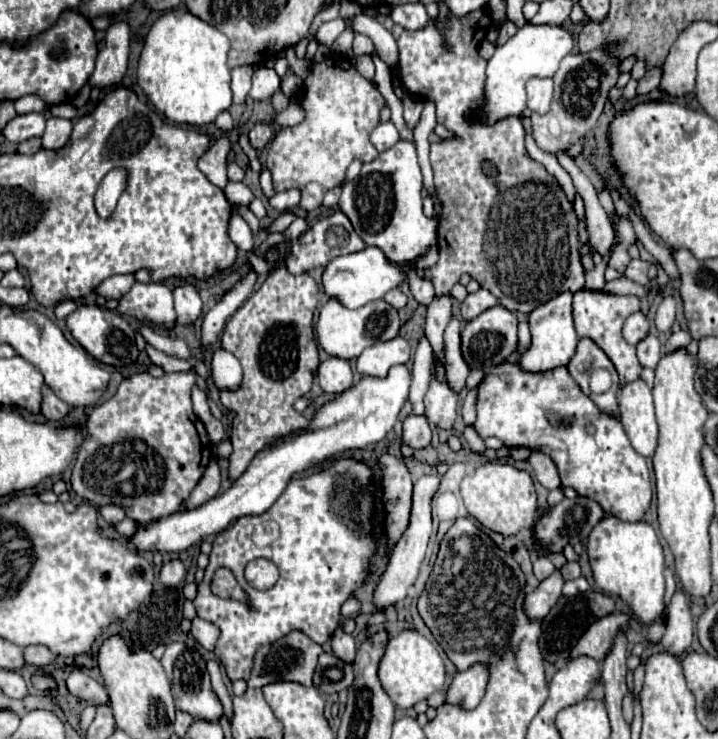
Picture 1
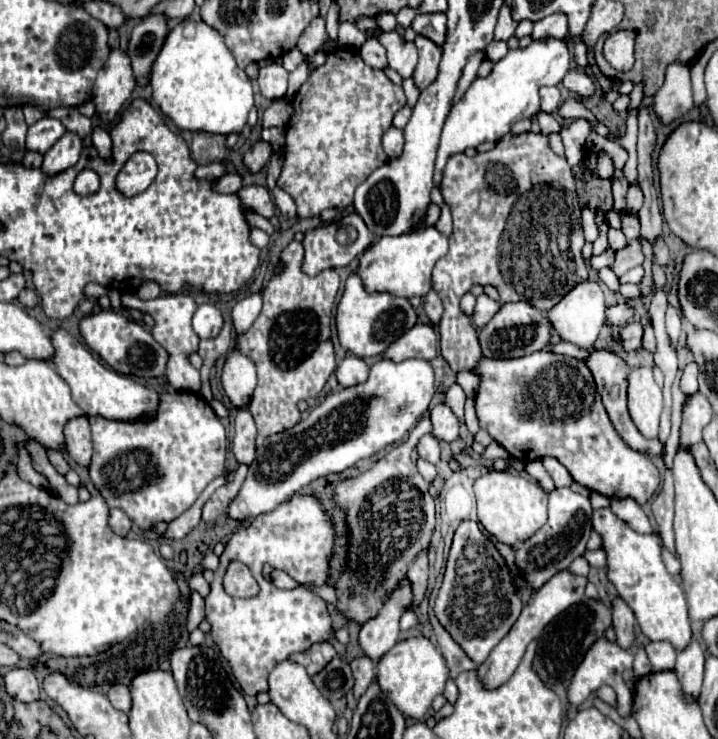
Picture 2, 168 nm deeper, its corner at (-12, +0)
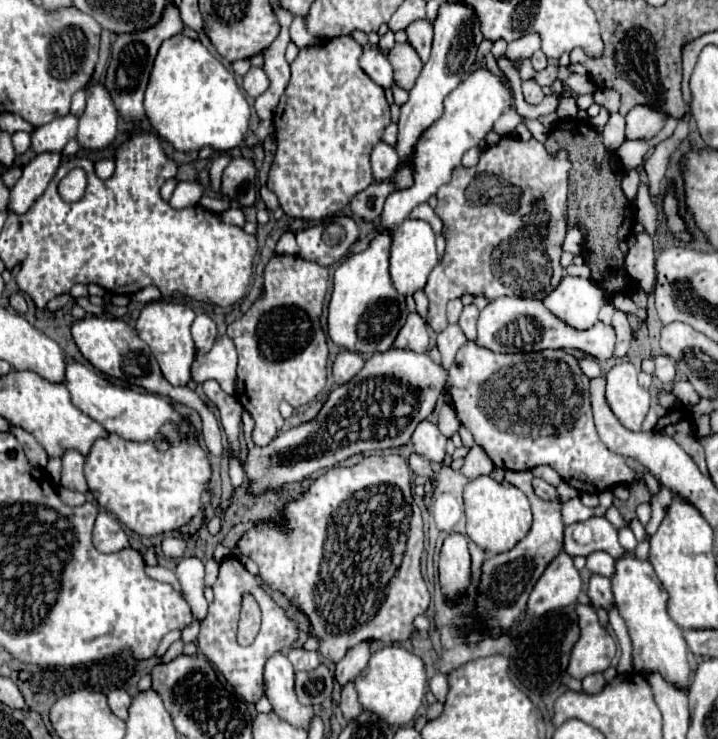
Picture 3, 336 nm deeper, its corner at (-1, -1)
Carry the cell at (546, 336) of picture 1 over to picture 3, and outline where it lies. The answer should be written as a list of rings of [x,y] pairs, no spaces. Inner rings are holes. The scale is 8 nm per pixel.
[[[563,276],[561,284],[543,302],[569,326],[587,330],[597,322],[601,306],[607,304],[607,294],[589,278]]]

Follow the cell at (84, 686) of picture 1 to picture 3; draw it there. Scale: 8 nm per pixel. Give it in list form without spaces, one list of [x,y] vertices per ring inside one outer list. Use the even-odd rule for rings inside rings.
[[[113,690],[107,694],[107,702],[109,702],[109,708],[113,710],[115,716],[119,716],[121,720],[127,720],[129,716],[129,706],[131,706],[131,696],[125,692],[125,690]]]

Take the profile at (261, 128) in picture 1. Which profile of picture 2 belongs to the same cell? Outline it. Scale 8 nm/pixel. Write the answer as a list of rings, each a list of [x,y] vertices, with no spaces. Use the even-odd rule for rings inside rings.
[[[258,141],[258,143],[254,143],[254,147],[252,147],[252,151],[248,151],[246,155],[244,155],[244,163],[246,163],[246,167],[252,171],[252,173],[258,173],[264,165],[266,165],[266,161],[270,159],[270,155],[272,155],[272,145],[268,143],[268,141]]]

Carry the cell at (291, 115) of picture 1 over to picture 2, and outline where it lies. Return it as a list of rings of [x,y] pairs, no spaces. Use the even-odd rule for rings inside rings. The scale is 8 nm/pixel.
[[[276,99],[262,117],[262,125],[264,127],[286,127],[288,119],[294,115],[292,105],[286,99]]]

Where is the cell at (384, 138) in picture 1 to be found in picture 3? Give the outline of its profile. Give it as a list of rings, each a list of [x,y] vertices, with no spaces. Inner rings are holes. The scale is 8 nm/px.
[[[379,142],[373,152],[371,152],[371,170],[373,170],[373,182],[385,182],[397,168],[399,164],[399,156],[395,152],[395,148],[391,148],[385,142]]]

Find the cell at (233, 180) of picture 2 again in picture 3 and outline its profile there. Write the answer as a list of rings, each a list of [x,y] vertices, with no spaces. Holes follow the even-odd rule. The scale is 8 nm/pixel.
[[[177,182],[177,188],[169,200],[171,208],[187,208],[187,206],[197,206],[199,198],[203,196],[203,188],[197,182]]]

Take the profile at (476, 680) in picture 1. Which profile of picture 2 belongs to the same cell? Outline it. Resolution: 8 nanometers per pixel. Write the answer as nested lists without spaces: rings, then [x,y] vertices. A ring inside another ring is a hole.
[[[560,571],[556,573],[548,583],[544,583],[536,593],[534,597],[526,603],[526,607],[522,609],[522,615],[518,617],[518,621],[514,623],[514,627],[510,629],[510,633],[490,651],[488,659],[476,669],[478,671],[478,679],[484,687],[488,689],[496,689],[500,687],[502,683],[506,683],[512,673],[516,671],[520,659],[524,657],[524,651],[528,647],[528,643],[536,637],[540,637],[540,633],[544,631],[544,627],[556,617],[560,615],[562,611],[566,611],[570,605],[578,603],[582,597],[584,597],[584,587],[586,587],[588,579],[586,577],[578,577],[578,575],[572,575],[570,571]]]

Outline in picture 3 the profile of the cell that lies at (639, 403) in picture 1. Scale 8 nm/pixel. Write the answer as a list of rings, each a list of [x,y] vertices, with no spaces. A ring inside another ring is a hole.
[[[631,362],[615,364],[605,374],[605,382],[607,382],[605,400],[613,414],[617,416],[617,420],[625,428],[639,432],[651,404],[651,394],[649,390],[639,386],[635,366]]]

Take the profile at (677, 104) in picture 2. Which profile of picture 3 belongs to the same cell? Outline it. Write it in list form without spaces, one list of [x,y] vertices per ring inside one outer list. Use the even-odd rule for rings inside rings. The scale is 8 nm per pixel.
[[[635,106],[627,116],[625,136],[627,140],[651,140],[665,124],[665,114],[651,110],[649,106]]]

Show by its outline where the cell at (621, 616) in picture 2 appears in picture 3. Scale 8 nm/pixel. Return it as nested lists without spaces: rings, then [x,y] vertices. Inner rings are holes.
[[[593,574],[589,580],[589,590],[587,590],[591,604],[595,608],[605,608],[609,610],[609,606],[613,604],[613,592],[611,592],[611,580],[601,576],[601,574]]]

